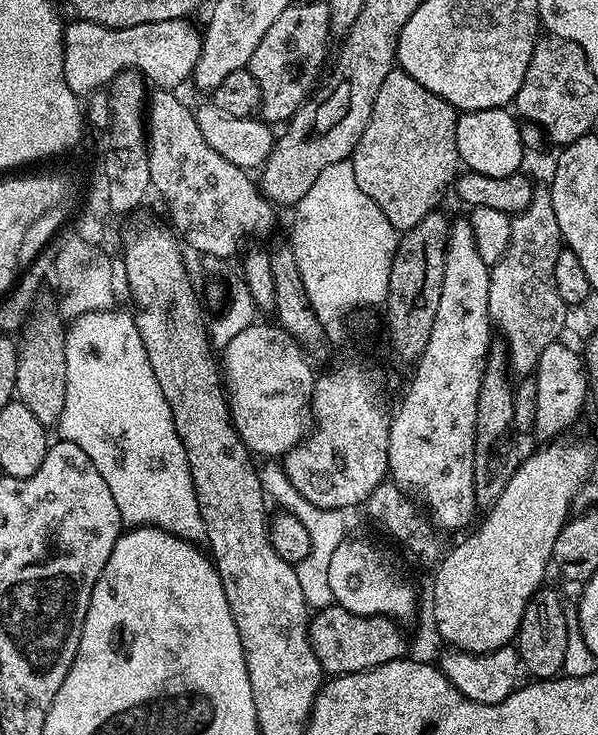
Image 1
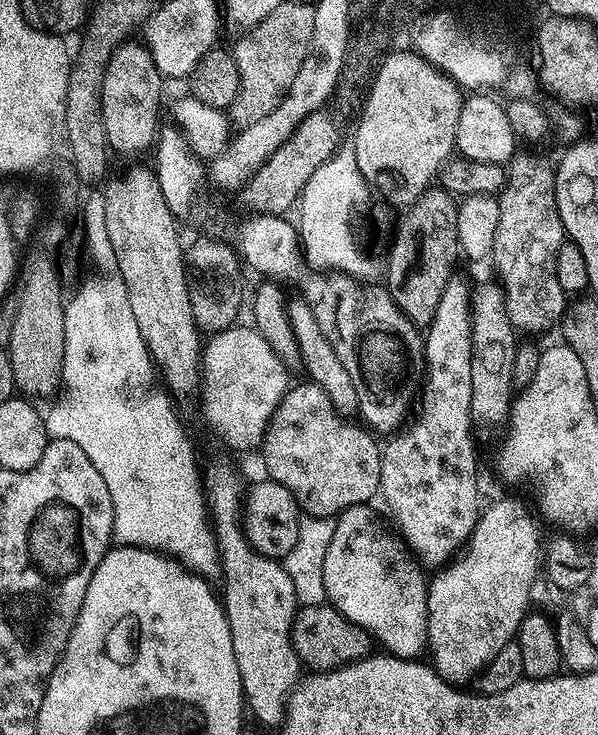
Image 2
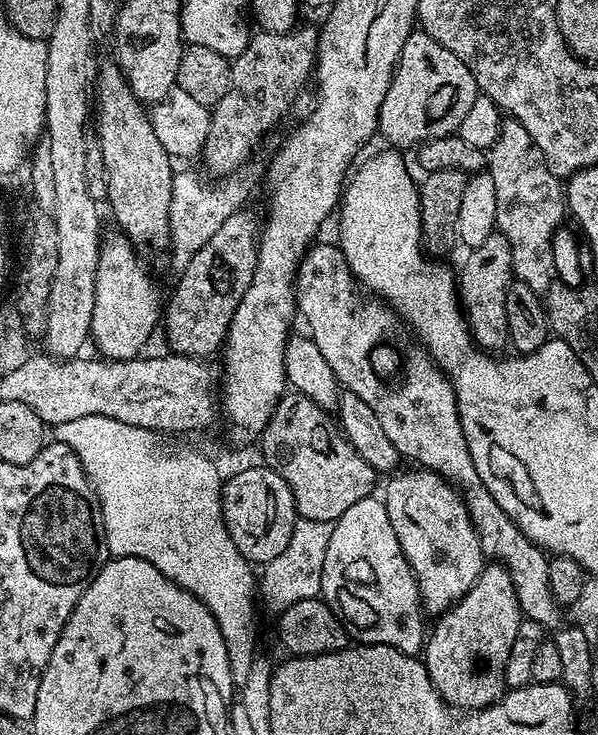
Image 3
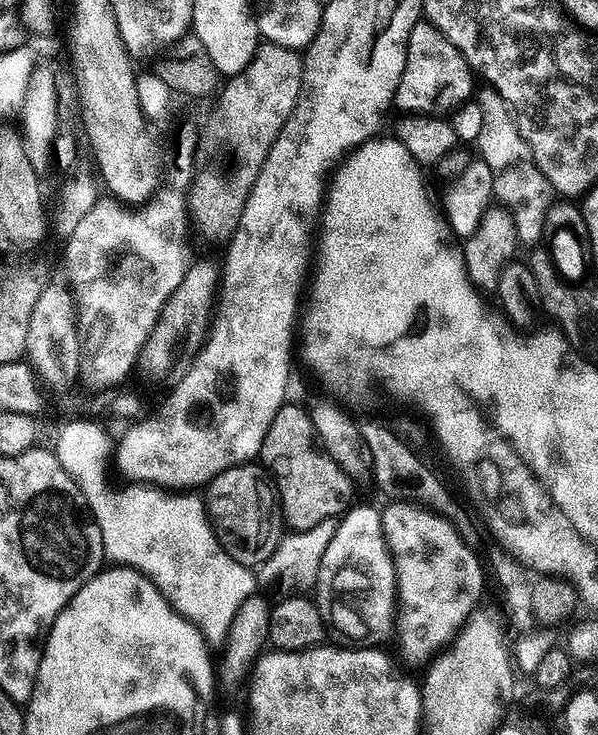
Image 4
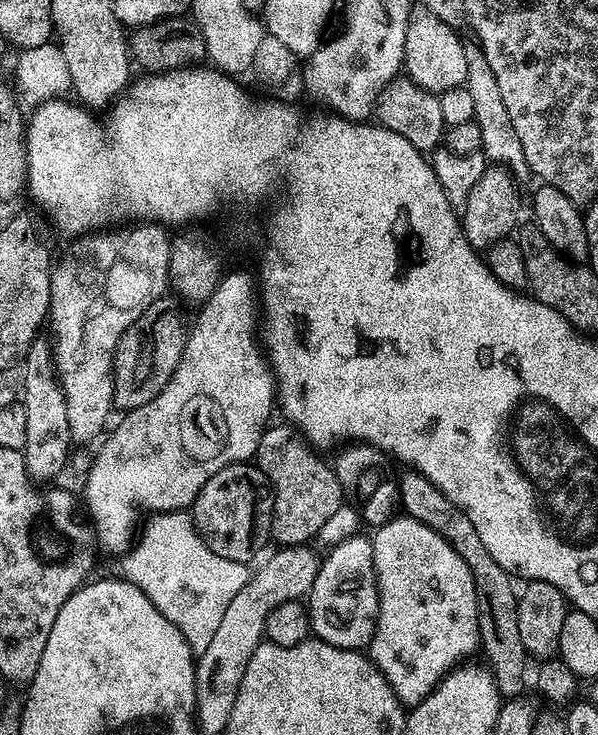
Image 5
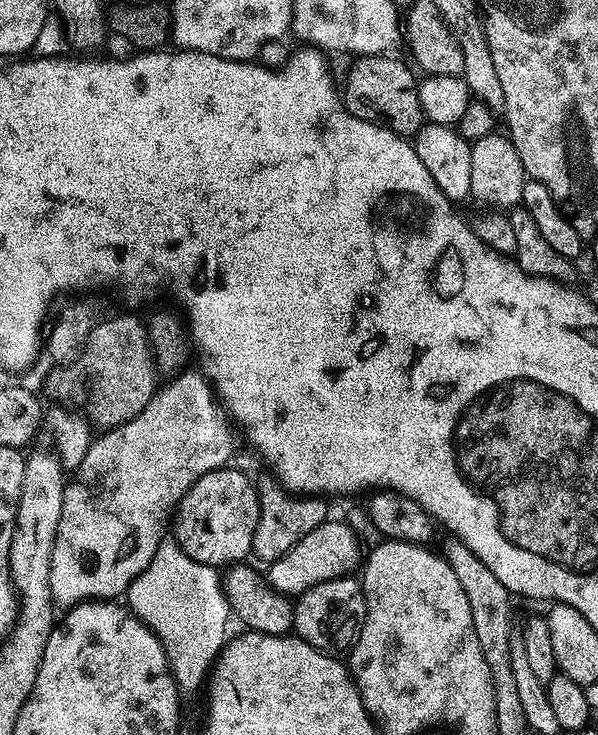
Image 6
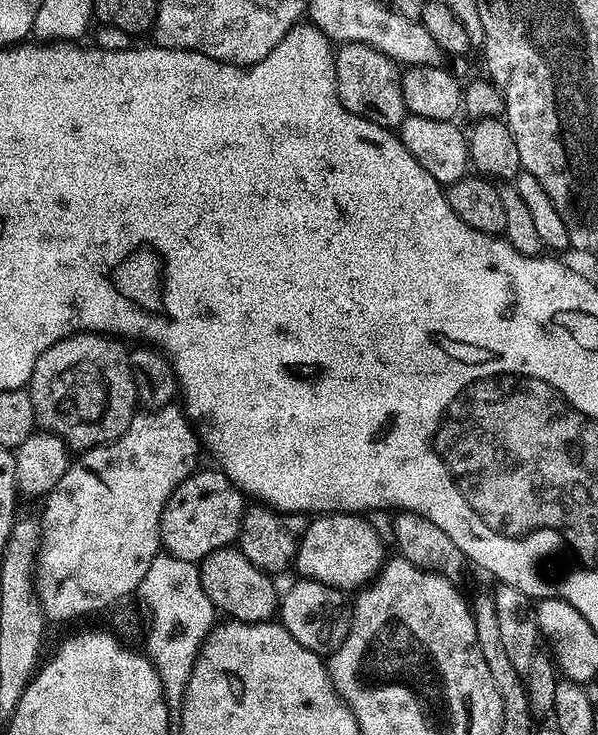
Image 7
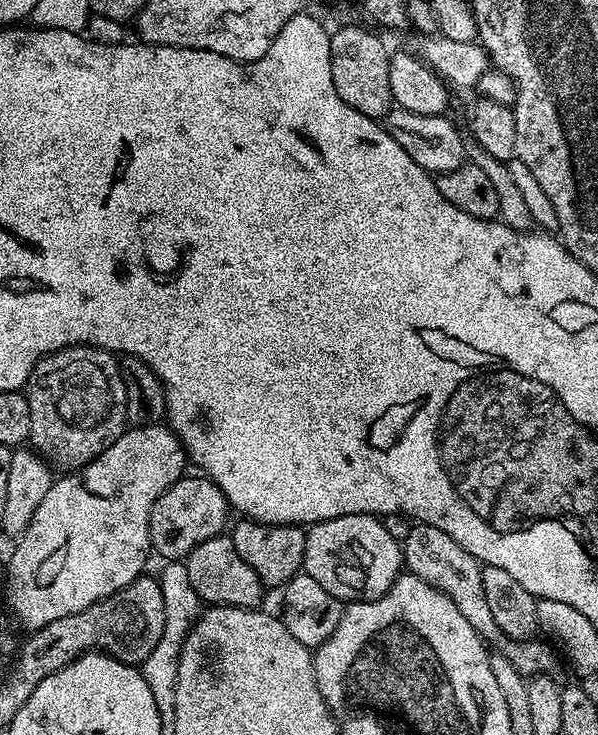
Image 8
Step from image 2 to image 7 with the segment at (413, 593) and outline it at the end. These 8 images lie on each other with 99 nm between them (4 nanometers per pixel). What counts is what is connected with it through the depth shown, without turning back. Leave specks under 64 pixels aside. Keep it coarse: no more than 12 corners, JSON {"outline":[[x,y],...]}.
{"outline":[[297,579],[278,616],[296,642],[323,656],[352,625],[341,589]]}

